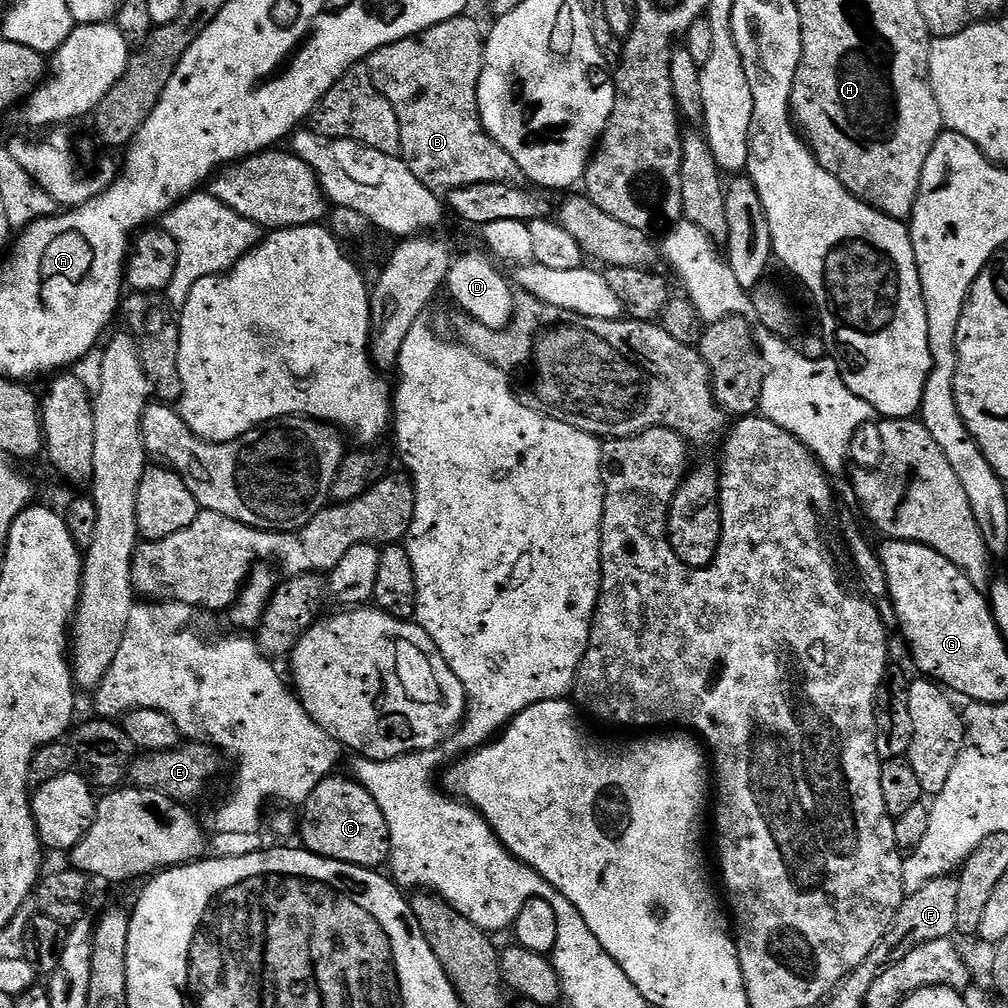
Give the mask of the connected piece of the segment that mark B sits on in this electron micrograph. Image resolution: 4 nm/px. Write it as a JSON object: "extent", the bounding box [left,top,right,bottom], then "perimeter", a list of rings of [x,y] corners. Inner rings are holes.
{"extent":[366,15,526,190],"perimeter":[[[471,15],[456,16],[441,24],[430,26],[417,36],[407,36],[393,44],[382,46],[368,57],[366,63],[376,89],[383,94],[386,102],[394,106],[398,114],[398,126],[402,130],[400,156],[404,164],[428,188],[451,190],[462,186],[474,186],[482,182],[498,182],[520,186],[526,177],[518,162],[494,142],[489,132],[485,132],[480,120],[476,95],[478,82],[484,65],[484,41],[480,28],[471,20]]]}

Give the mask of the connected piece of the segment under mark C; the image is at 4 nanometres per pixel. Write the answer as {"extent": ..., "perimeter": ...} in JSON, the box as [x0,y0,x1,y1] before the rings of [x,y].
{"extent":[298,774,392,869],"perimeter":[[[333,774],[326,777],[306,798],[298,812],[298,839],[307,851],[327,860],[353,864],[359,868],[379,869],[392,855],[390,830],[378,802],[355,778]]]}

